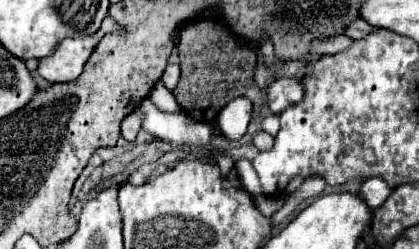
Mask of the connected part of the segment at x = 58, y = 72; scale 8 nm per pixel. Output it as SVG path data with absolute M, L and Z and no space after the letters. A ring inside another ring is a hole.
M95 33L76 38L65 38L59 43L57 51L49 57L43 57L39 61L37 73L47 79L49 83L65 83L75 81L89 55L93 53L95 46L99 43L101 35Z

